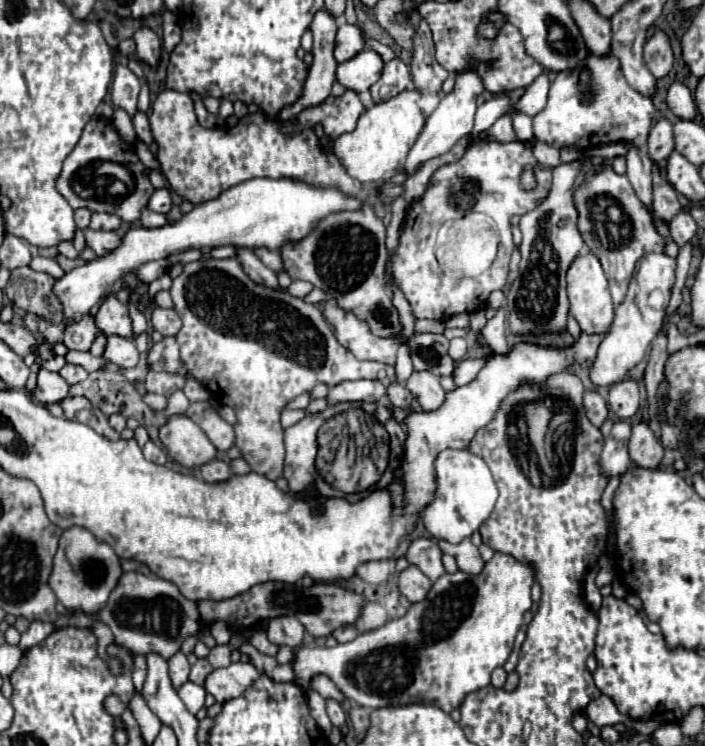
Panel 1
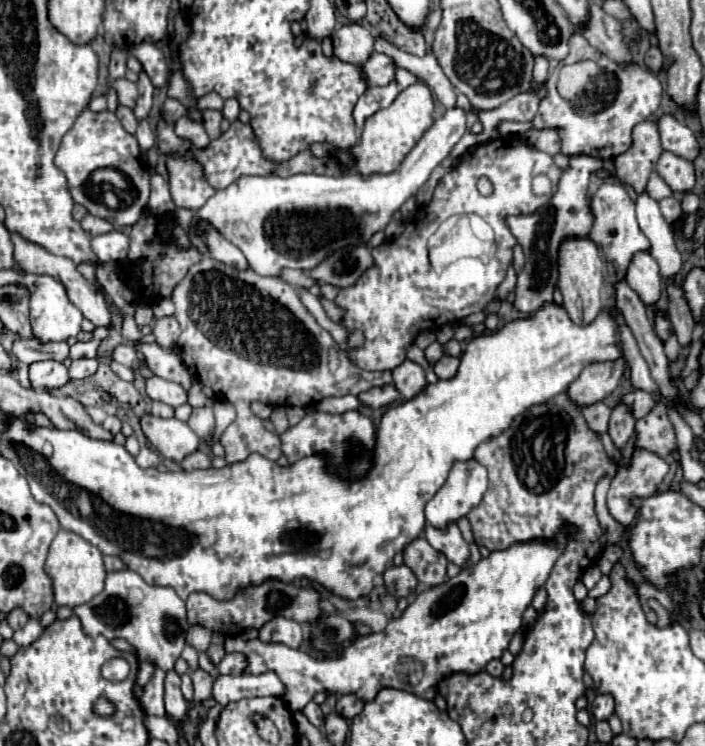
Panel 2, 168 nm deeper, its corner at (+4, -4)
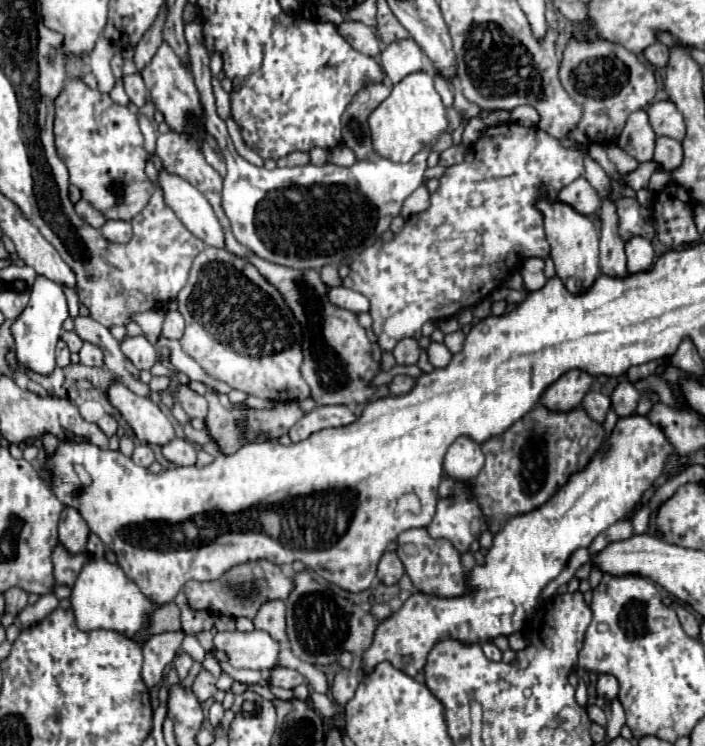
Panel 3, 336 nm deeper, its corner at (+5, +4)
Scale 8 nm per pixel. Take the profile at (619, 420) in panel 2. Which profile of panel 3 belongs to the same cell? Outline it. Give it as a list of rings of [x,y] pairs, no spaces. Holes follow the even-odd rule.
[[[619,383],[611,395],[611,401],[613,401],[613,407],[617,411],[619,417],[627,417],[631,413],[635,413],[635,407],[637,407],[637,401],[639,401],[639,391],[635,389],[633,383]]]

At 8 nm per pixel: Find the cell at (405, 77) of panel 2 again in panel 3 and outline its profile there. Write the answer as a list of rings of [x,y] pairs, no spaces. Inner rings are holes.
[[[435,73],[435,87],[437,87],[437,91],[441,91],[441,99],[443,99],[443,103],[447,105],[447,107],[453,107],[453,91],[451,91],[451,87]]]

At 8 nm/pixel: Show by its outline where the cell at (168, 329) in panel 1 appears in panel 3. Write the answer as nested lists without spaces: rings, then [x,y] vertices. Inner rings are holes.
[[[169,311],[167,317],[165,317],[165,323],[163,323],[163,337],[167,339],[181,339],[185,331],[185,321],[181,317],[179,311]]]

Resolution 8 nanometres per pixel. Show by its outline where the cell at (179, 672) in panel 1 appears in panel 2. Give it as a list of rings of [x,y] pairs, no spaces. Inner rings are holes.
[[[172,669],[166,673],[166,681],[164,681],[164,701],[166,701],[166,713],[168,719],[172,721],[184,721],[188,715],[188,703],[180,693],[180,675]]]

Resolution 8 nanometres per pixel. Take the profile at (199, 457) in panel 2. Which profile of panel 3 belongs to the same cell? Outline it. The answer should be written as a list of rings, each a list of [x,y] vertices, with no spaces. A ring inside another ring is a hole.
[[[173,439],[161,447],[161,453],[167,461],[183,467],[183,465],[195,465],[197,461],[197,447],[189,443],[187,439]]]

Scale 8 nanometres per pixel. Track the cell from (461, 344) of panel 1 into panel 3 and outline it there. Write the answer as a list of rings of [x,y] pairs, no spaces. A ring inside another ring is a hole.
[[[461,329],[455,331],[455,333],[449,333],[449,335],[445,335],[445,347],[447,347],[451,353],[459,353],[461,347],[463,347],[463,339],[465,339],[465,335],[463,335]]]

